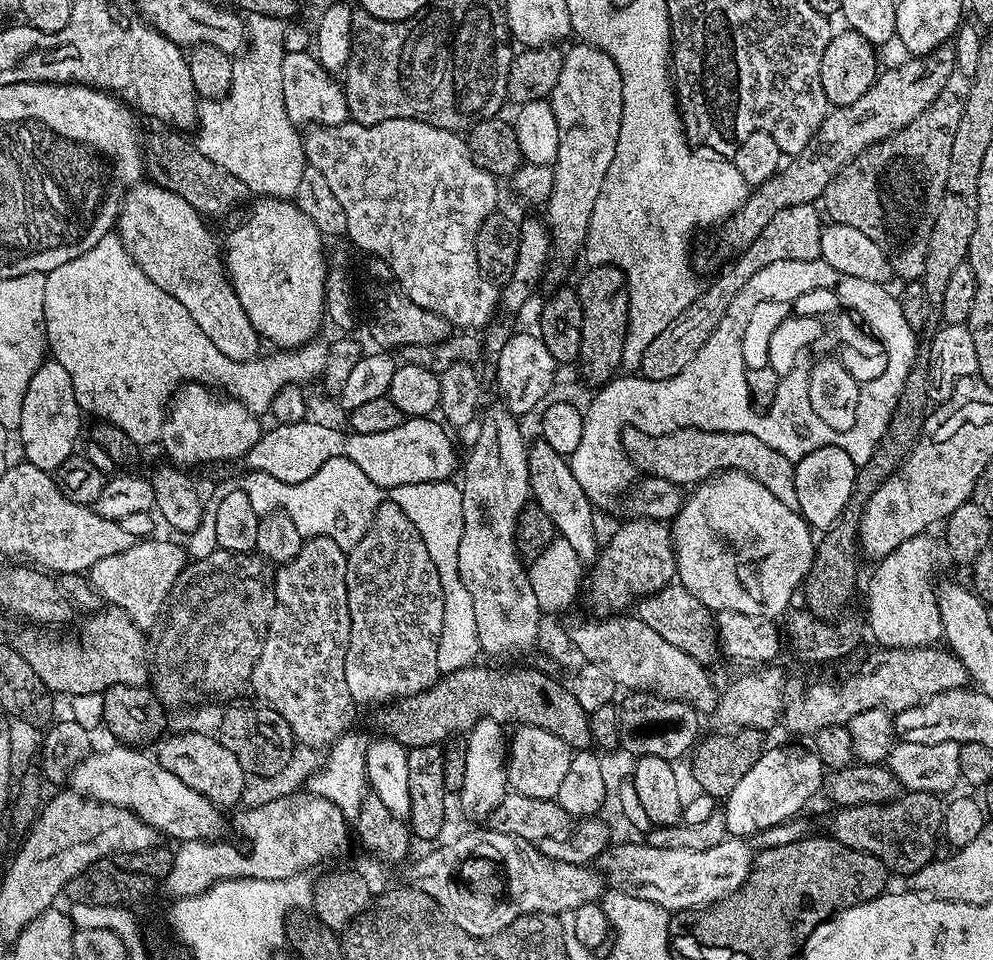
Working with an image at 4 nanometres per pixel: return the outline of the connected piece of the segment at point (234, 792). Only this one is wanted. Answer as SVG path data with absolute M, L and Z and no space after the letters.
M180 732L166 740L159 745L158 759L162 767L174 774L174 778L182 778L190 790L198 790L198 794L210 798L210 802L221 810L235 809L239 805L246 774L242 766L238 766L238 758L234 758L234 754L230 754L215 735Z

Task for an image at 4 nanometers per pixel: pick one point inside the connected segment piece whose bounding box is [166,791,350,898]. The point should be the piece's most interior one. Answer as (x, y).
(286, 836)

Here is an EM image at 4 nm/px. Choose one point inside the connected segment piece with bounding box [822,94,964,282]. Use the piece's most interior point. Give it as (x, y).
(892, 192)

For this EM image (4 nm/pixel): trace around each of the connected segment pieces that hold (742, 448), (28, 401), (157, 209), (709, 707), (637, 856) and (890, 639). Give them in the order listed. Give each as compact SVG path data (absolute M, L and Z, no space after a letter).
M627 427L624 429L622 447L625 457L639 471L641 468L641 473L666 478L666 482L695 486L709 480L717 472L745 472L750 478L762 482L762 486L766 486L766 490L770 490L778 502L798 509L798 494L794 490L795 463L778 450L766 446L762 438L754 438L754 434L711 432L701 428L677 428L667 434L653 434Z
M46 362L34 370L34 378L30 378L30 386L26 386L26 398L22 398L22 422L18 429L20 444L24 447L23 459L27 463L38 466L38 470L52 474L66 458L76 451L76 439L80 436L80 419L82 413L74 386L70 378L58 374L55 363Z
M141 182L124 193L115 231L142 274L146 274L146 278L150 278L158 290L166 290L166 294L178 298L178 302L186 306L190 318L198 322L202 334L214 342L221 354L226 354L226 358L231 360L254 360L261 351L262 338L254 330L246 310L242 310L242 302L238 302L238 294L232 289L232 281L228 278L226 264L222 259L221 245L220 248L216 245L215 238L204 224L207 224L205 217L194 210L186 198L178 198L178 194L155 182Z
M612 614L607 618L584 620L570 628L572 644L584 653L587 663L597 664L610 674L615 684L624 690L647 690L659 694L669 701L690 704L701 714L711 714L718 703L717 689L712 689L712 680L707 676L705 665L690 654L678 650L678 646L670 646L666 638L662 638L653 628L646 626L634 614Z
M735 838L723 840L718 846L710 846L710 850L670 850L669 848L655 848L647 842L613 844L601 853L598 868L605 881L615 891L625 892L634 898L642 898L642 902L654 902L665 912L675 914L707 908L709 904L725 900L744 885L746 878L752 872L754 859L753 849L748 849L744 844L747 843L743 839Z
M925 534L902 542L875 565L876 573L868 584L868 628L880 648L926 648L944 635L934 580L932 584L942 548L930 537Z

